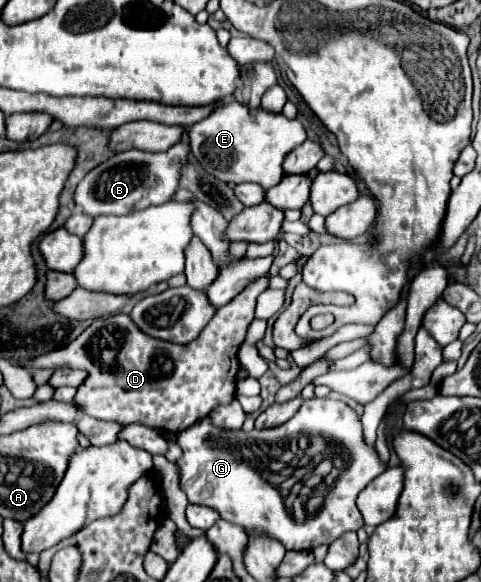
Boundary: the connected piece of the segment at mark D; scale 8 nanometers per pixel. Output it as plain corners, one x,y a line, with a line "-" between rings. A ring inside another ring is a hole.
268,276
262,280
254,280
254,284
246,286
230,304
216,310
214,318
208,322
208,326
198,334
196,340
192,340
186,346
172,344
154,336
144,334
128,314
112,314
94,320
74,342
70,342
66,348
60,348
58,352
42,354
34,360
30,360
28,368
82,368
88,372
86,380
78,386
74,402
80,406
84,414
100,418
100,420
114,420
120,424
144,424
150,428
166,430
166,432
180,432
182,428
190,428
192,424
206,418
214,408
228,406
234,400
236,392
236,374
240,368
238,362
238,348
244,340
246,328
254,318
254,306
258,294
262,294
268,288

